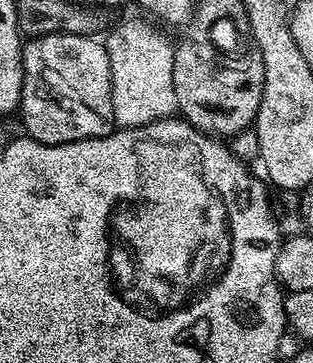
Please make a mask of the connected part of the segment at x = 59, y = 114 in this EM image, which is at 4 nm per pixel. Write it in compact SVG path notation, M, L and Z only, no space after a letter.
M45 35L23 46L20 116L29 138L60 145L114 132L109 54L96 40L89 35Z

